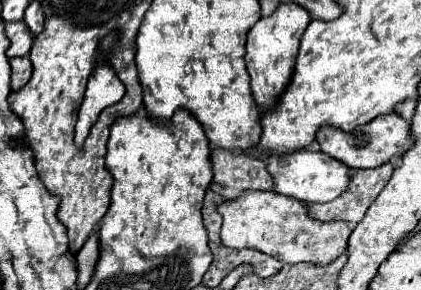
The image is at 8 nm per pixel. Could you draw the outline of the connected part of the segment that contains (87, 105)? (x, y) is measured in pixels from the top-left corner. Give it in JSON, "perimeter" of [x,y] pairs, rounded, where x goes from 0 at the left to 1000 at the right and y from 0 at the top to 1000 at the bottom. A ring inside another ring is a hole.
{"perimeter":[[[235,217],[226,252],[211,266],[211,293],[188,376],[188,410],[178,431],[178,500],[197,500],[235,390],[254,362],[278,355],[292,328],[297,328],[297,300],[273,259],[273,245],[254,217]]]}

